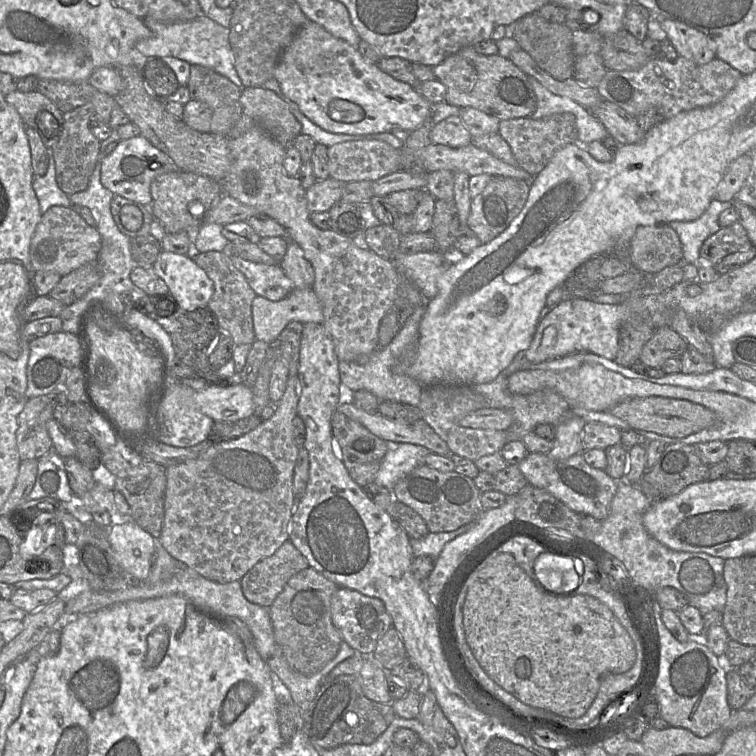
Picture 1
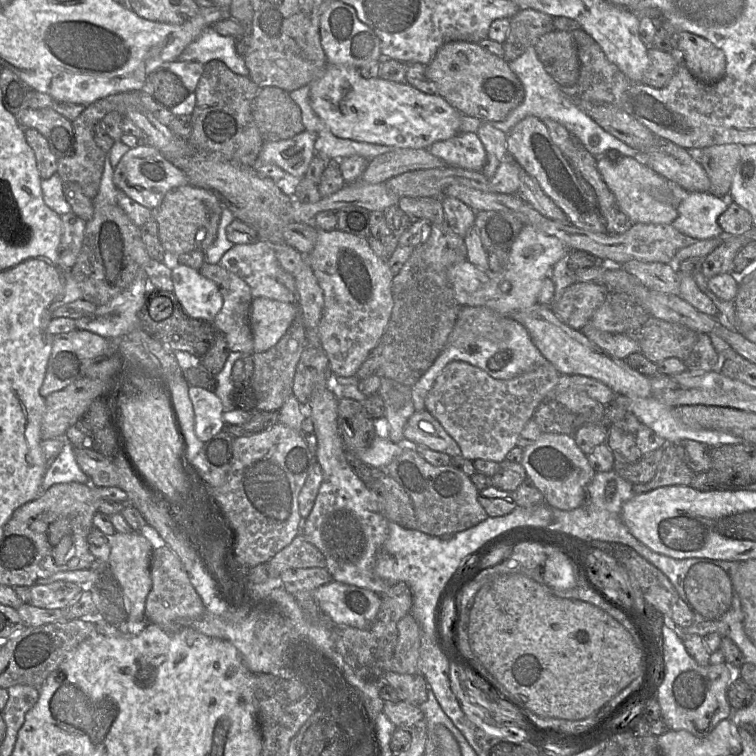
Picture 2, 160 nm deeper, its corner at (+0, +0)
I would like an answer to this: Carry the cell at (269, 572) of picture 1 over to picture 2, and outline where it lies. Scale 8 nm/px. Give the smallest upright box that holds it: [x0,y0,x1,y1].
[267,536,326,578]

